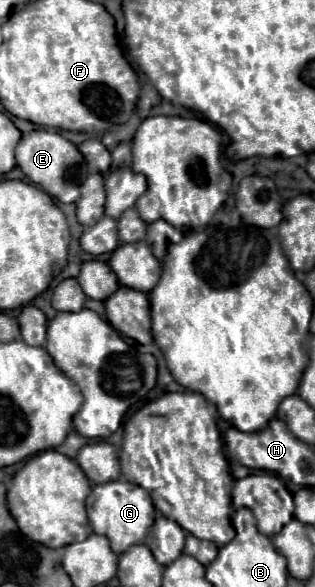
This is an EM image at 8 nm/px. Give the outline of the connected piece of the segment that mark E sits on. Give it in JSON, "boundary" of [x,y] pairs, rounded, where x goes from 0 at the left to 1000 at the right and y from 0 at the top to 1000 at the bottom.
{"boundary":[[[140,220],[95,223],[63,237],[51,250],[51,281],[102,312],[197,346],[241,346],[254,339],[254,315],[279,302],[279,284],[248,250],[203,237],[190,227]]]}

